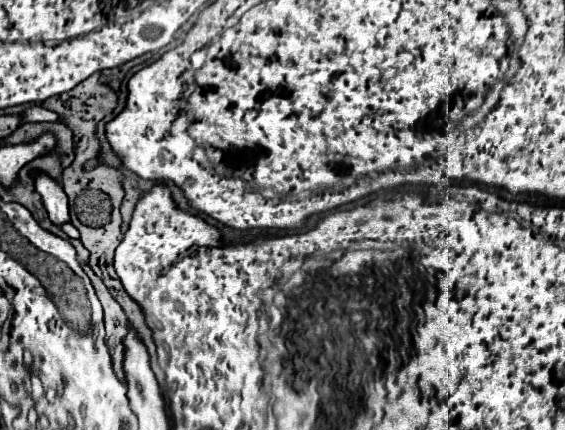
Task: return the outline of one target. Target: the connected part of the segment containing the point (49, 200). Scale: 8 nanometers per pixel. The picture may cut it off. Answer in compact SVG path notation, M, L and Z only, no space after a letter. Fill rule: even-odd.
M36 174L36 192L42 196L42 204L48 210L48 216L54 224L68 222L68 198L60 182L56 182L50 174Z

